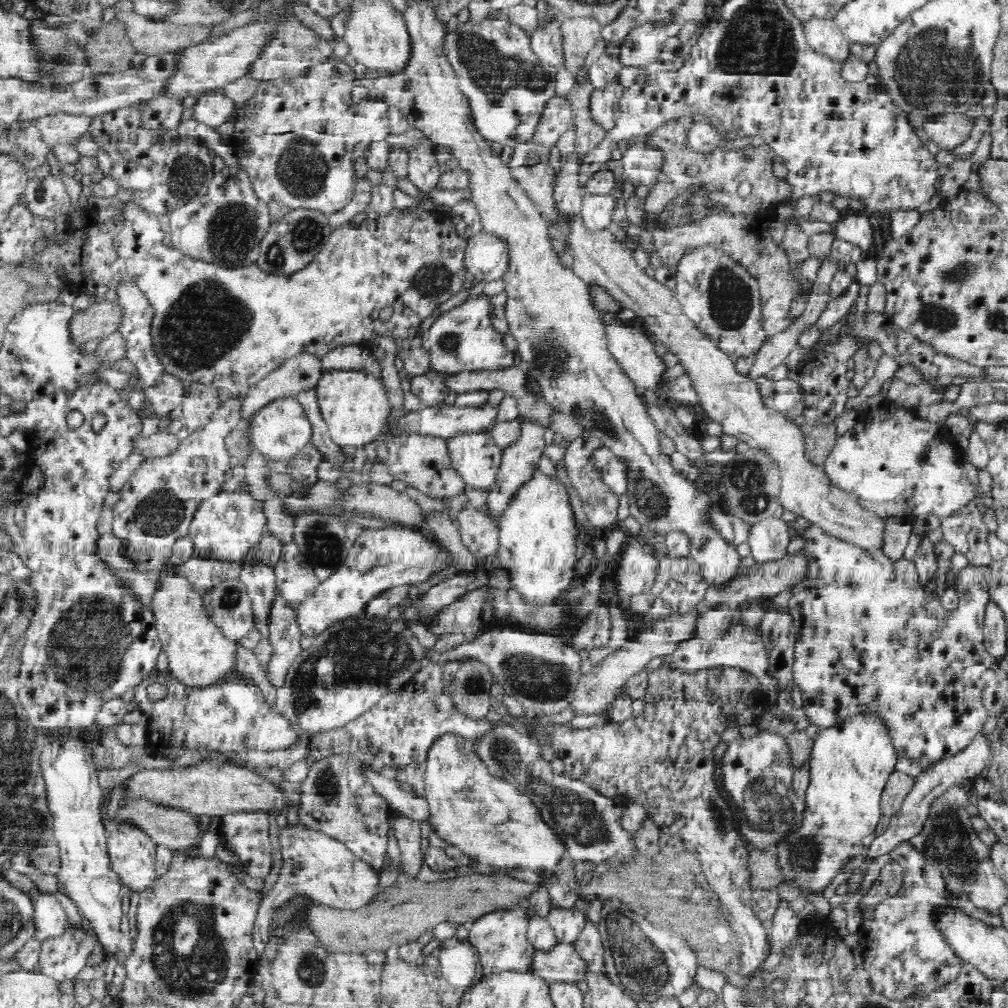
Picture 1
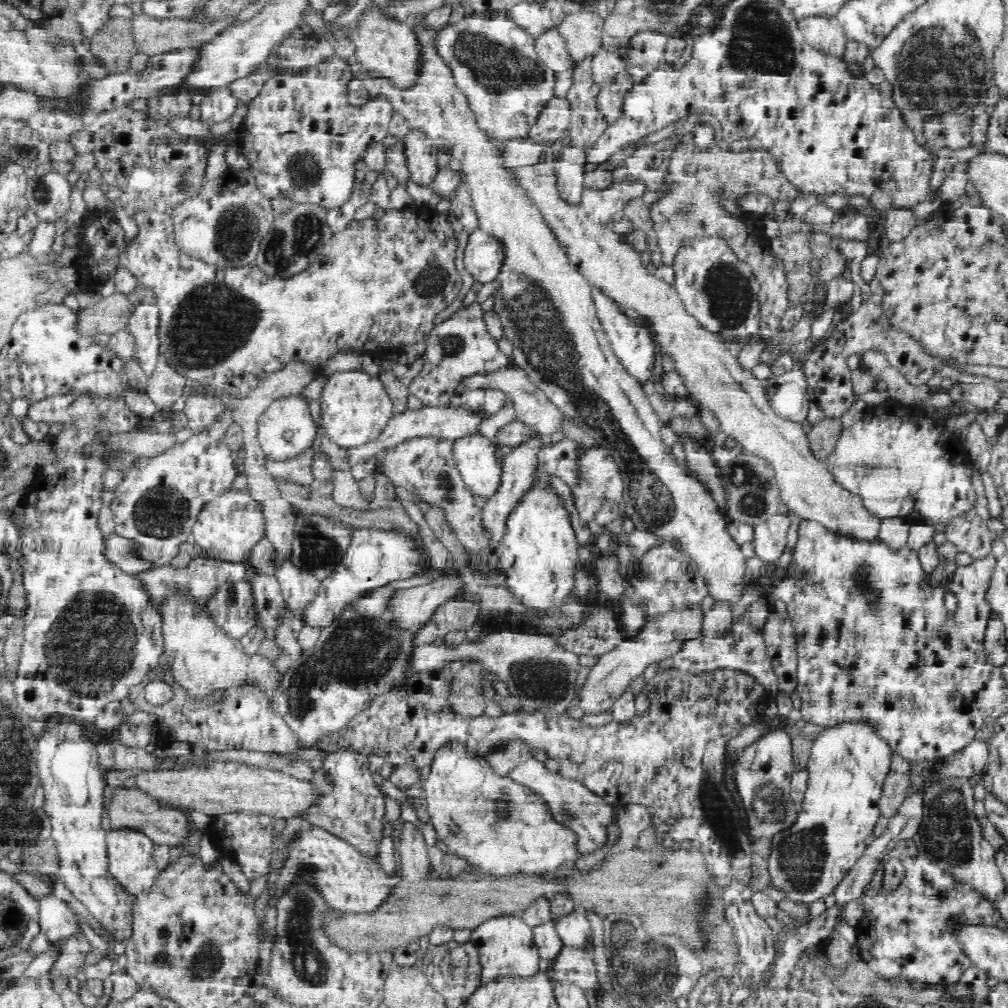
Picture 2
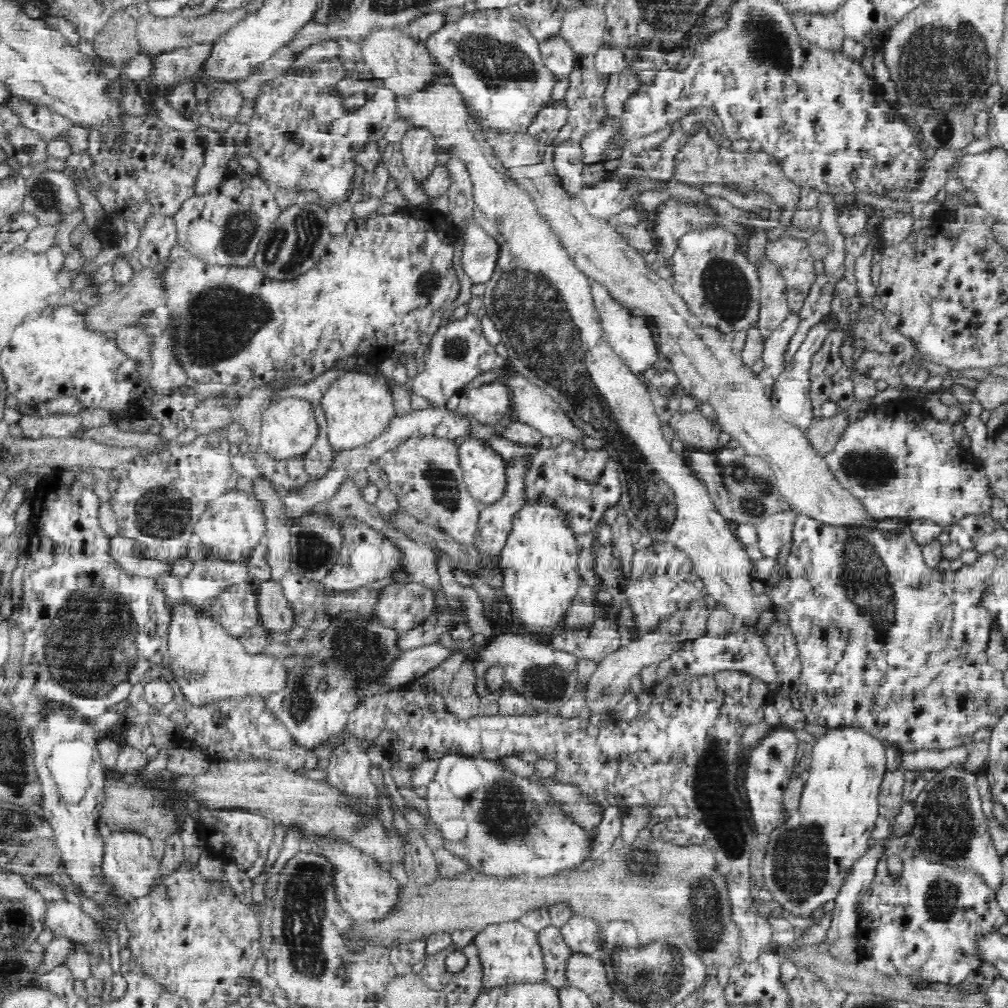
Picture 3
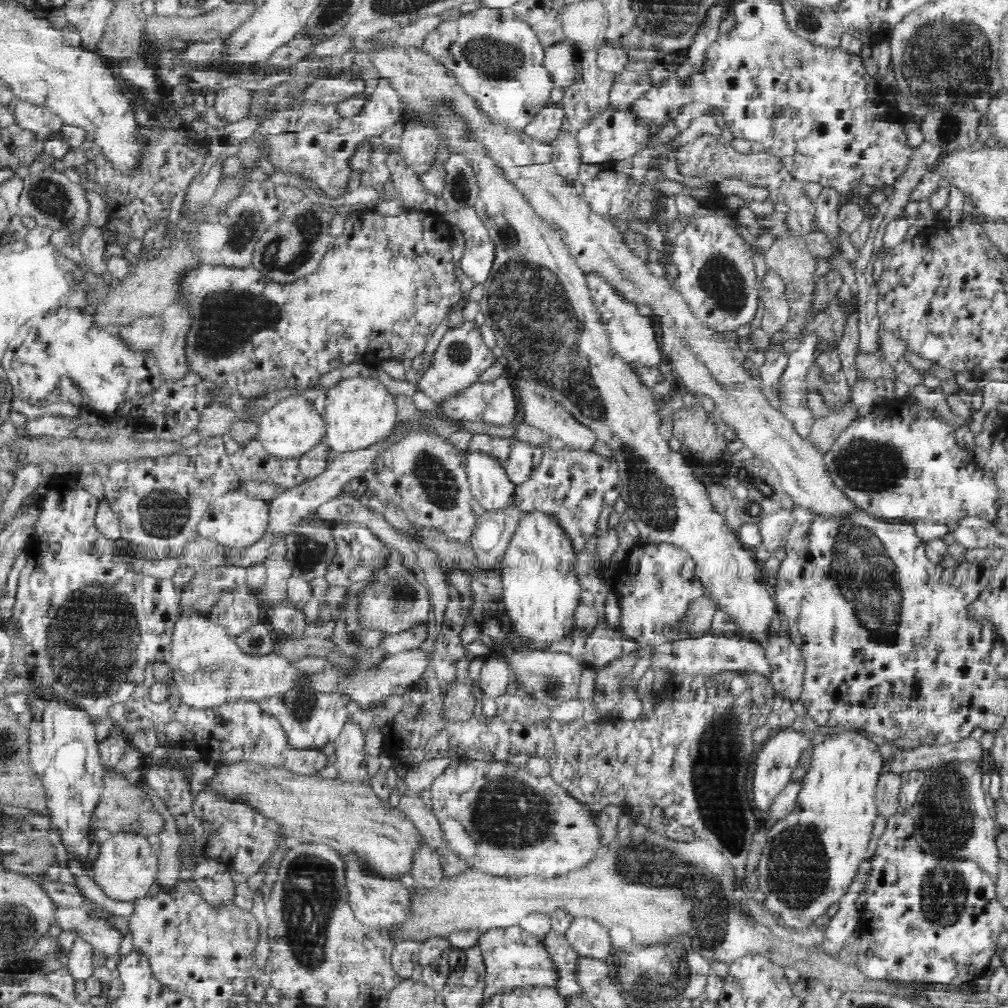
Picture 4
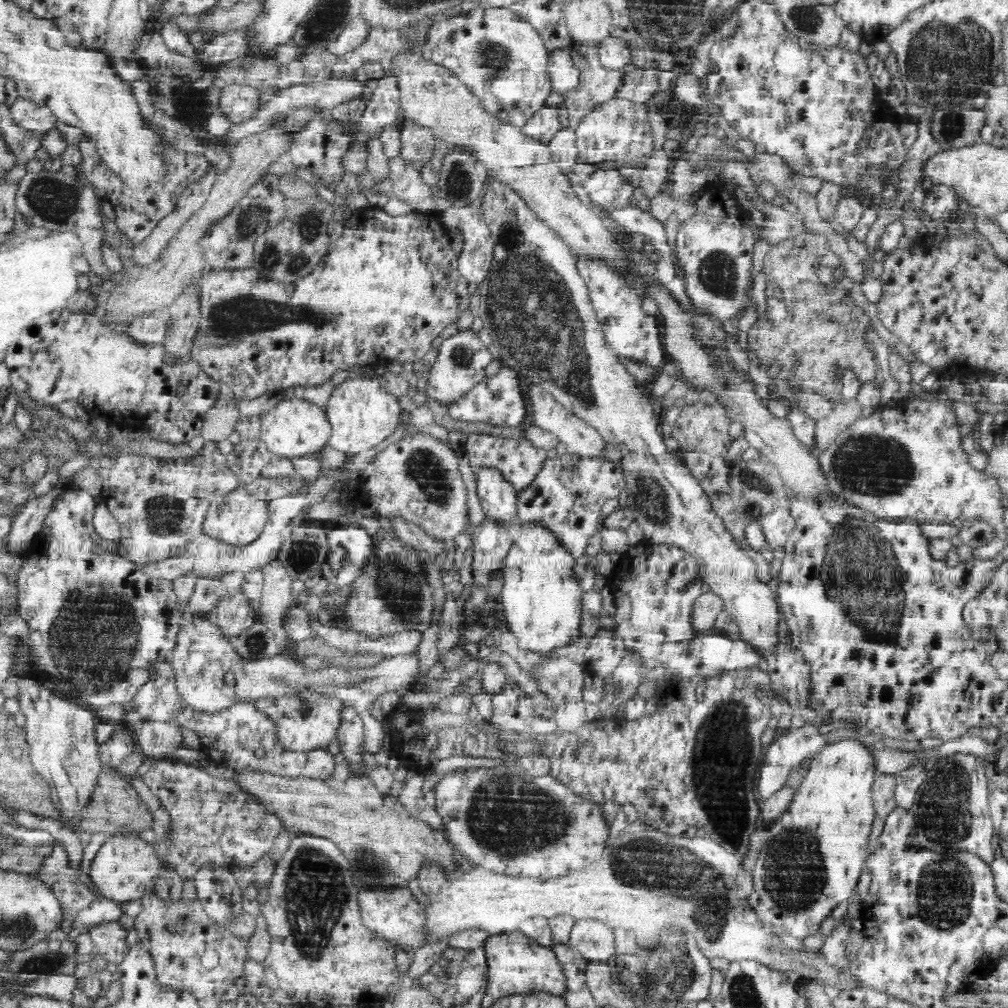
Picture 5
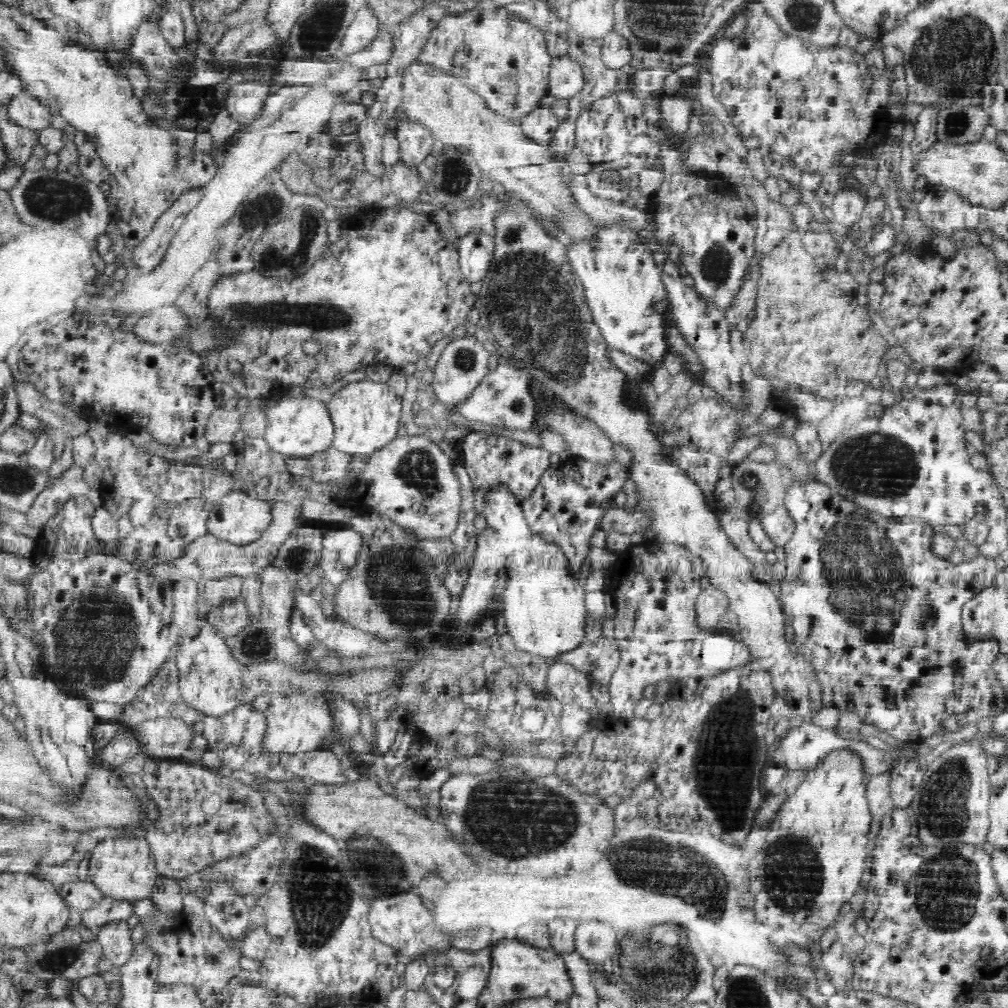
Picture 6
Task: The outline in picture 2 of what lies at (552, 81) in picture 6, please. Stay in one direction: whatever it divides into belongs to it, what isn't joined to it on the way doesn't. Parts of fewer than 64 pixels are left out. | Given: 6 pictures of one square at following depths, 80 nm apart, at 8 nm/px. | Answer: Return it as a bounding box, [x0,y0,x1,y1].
[536,28,576,73]

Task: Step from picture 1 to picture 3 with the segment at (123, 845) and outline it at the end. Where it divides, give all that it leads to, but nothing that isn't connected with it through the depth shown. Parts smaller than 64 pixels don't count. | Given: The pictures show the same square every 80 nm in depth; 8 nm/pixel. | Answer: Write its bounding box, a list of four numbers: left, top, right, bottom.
[100,832,159,905]

